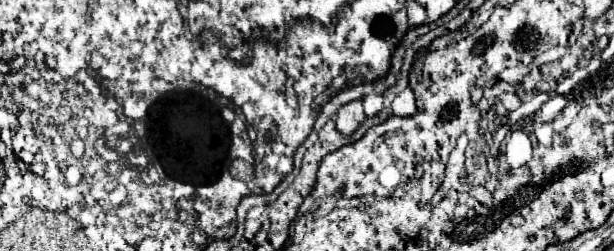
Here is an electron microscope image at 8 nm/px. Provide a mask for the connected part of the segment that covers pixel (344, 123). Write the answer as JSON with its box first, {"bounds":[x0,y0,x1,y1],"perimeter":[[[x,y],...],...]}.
{"bounds":[336,100,364,136],"perimeter":[[[354,100],[346,106],[342,106],[336,114],[336,130],[342,134],[342,136],[352,136],[358,126],[364,122],[364,110],[362,110],[362,100]]]}

